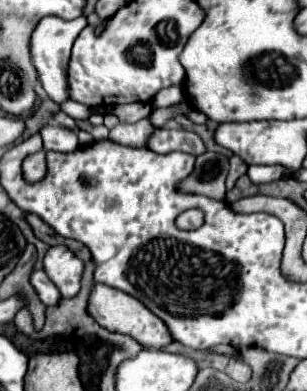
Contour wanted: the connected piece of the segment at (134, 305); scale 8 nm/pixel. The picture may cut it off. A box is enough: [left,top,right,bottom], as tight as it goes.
[87,283,171,349]

